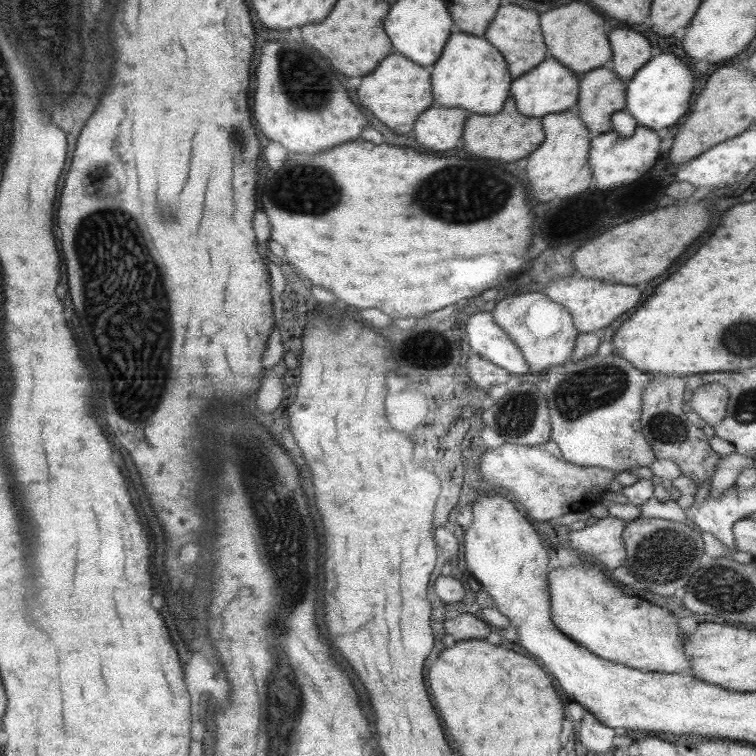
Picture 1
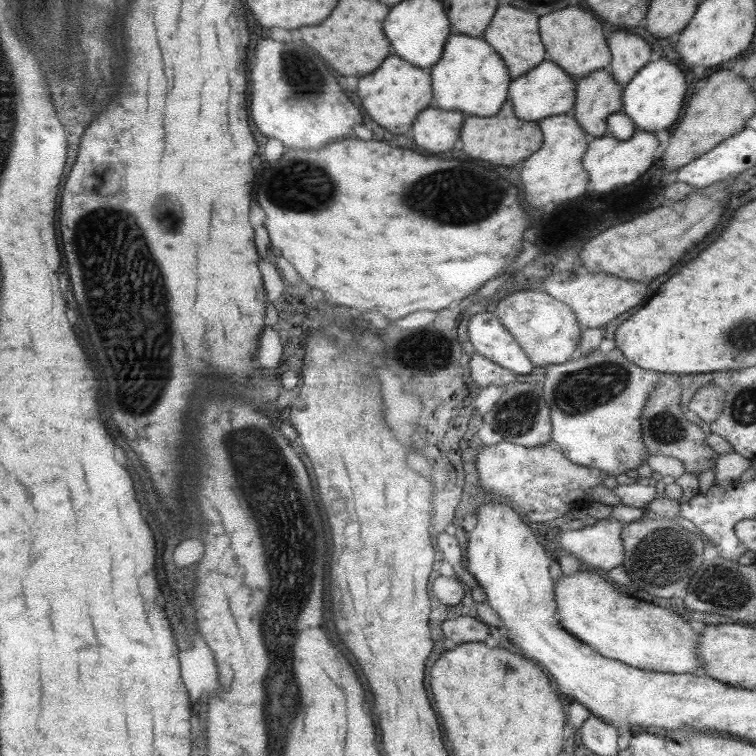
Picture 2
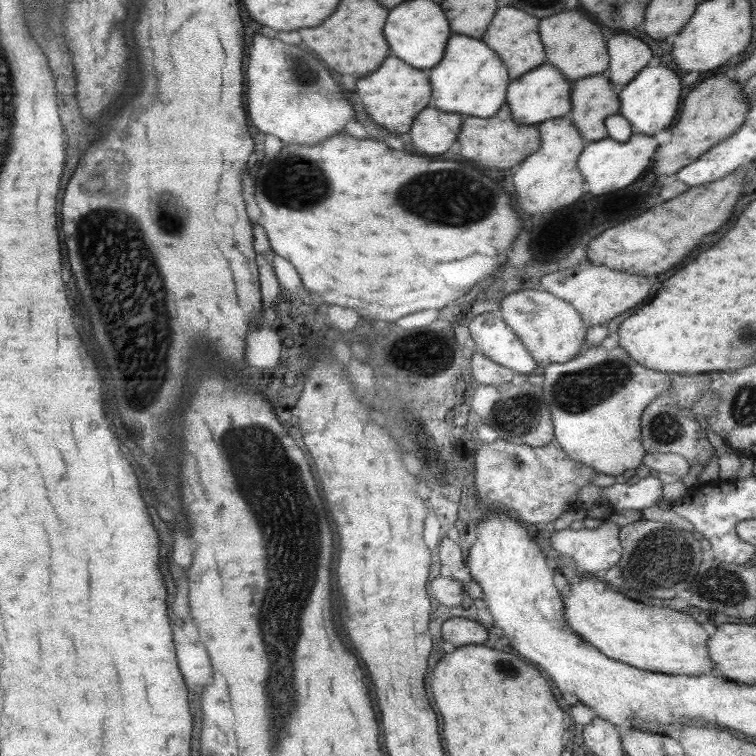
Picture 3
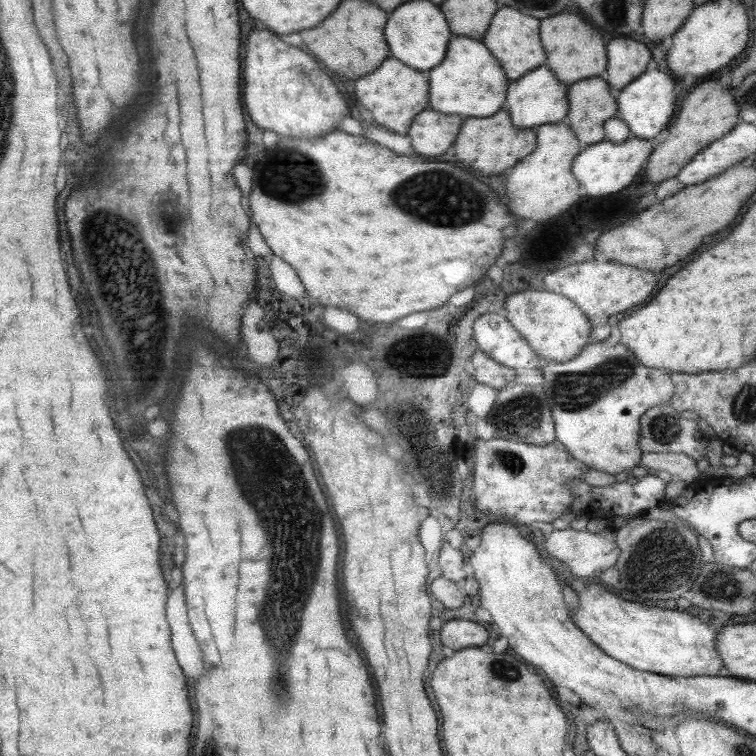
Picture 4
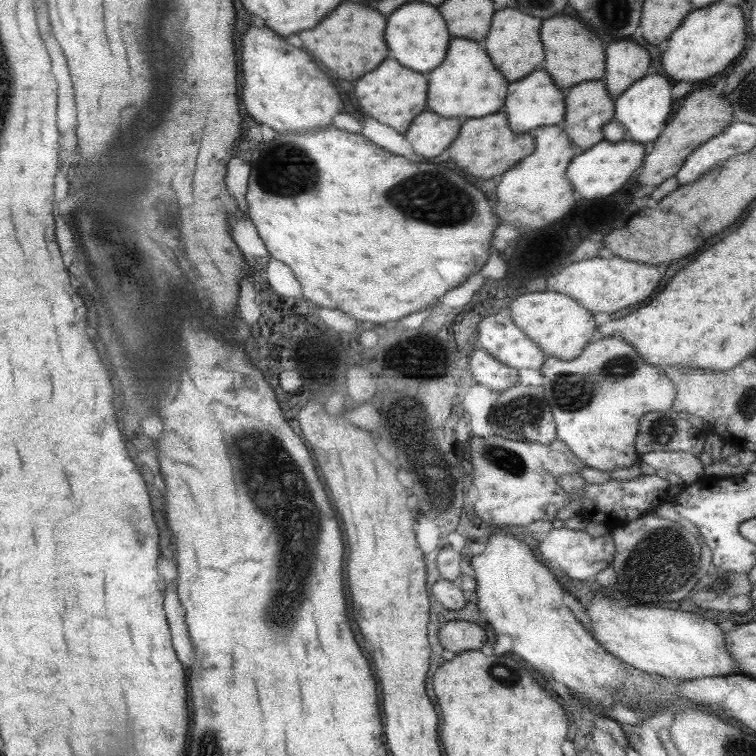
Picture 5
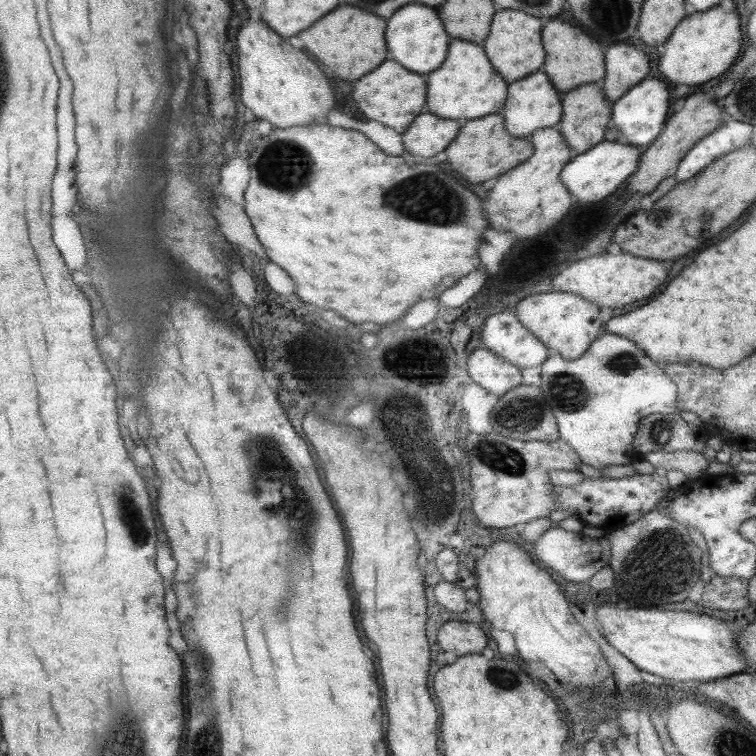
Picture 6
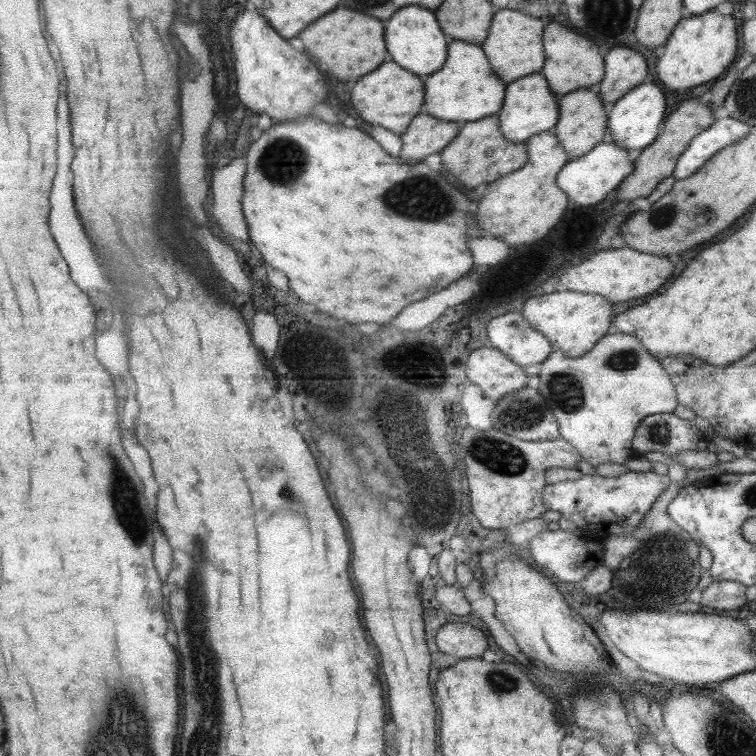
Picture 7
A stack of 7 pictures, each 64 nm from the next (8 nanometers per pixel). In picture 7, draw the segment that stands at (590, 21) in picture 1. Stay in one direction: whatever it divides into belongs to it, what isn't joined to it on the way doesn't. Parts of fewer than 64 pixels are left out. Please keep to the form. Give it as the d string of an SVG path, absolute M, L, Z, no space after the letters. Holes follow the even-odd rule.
M557 22L545 25L542 45L545 50L545 62L540 70L543 74L549 91L559 97L579 88L588 88L597 84L603 78L603 56L597 52L597 46L592 40L587 40Z

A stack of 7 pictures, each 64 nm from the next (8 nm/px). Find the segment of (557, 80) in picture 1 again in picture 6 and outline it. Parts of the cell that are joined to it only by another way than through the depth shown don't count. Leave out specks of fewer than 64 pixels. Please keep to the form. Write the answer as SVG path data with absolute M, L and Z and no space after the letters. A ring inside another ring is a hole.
M541 70L535 74L525 75L525 78L520 78L517 82L510 82L506 95L507 100L500 113L503 116L503 126L507 134L515 138L529 137L531 132L537 129L557 127L561 121L562 94L554 90L551 80Z

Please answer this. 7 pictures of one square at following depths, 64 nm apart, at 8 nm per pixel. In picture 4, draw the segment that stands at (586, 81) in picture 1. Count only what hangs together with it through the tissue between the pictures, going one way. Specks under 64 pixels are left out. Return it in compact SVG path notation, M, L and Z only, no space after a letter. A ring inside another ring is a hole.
M591 77L574 82L566 94L568 111L565 122L575 134L575 138L583 147L601 142L605 138L604 122L617 114L616 94L610 90L605 77Z

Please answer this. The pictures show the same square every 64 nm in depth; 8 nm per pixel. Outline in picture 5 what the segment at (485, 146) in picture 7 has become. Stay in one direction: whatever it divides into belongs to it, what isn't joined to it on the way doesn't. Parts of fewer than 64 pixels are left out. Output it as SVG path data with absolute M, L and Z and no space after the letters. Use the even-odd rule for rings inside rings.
M500 110L481 118L473 120L463 119L461 130L457 138L449 146L449 158L453 160L455 166L461 166L459 170L473 178L491 178L495 174L503 174L506 170L512 168L522 158L531 154L535 148L535 138L527 132L517 134L511 132L507 126L505 113Z

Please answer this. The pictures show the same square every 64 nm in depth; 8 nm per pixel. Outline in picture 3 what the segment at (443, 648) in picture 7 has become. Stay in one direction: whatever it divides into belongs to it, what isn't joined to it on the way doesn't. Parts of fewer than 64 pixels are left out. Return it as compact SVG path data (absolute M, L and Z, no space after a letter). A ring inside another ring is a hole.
M463 617L445 619L440 627L444 642L450 642L454 647L467 644L483 644L488 638L488 631L477 620Z

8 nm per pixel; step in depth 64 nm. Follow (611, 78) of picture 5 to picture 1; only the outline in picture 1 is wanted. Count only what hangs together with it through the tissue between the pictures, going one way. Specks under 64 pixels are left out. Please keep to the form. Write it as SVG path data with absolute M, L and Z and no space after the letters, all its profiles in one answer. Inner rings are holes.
M627 28L611 30L609 44L613 60L612 70L624 82L627 82L635 71L650 59L651 46L647 38L641 36L639 32Z

